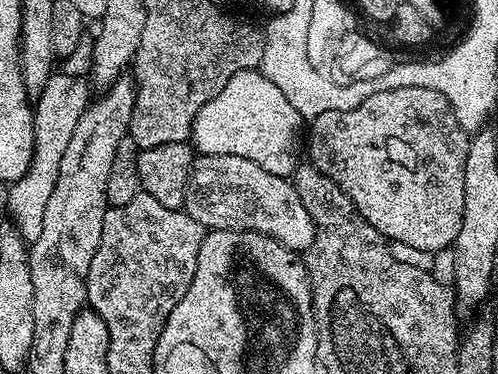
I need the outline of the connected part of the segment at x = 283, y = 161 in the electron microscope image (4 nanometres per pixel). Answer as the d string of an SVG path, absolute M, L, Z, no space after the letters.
M243 70L232 76L223 86L222 92L199 110L192 125L190 140L200 154L242 156L266 169L271 175L288 178L300 164L298 154L302 152L304 119L266 74L258 70Z

